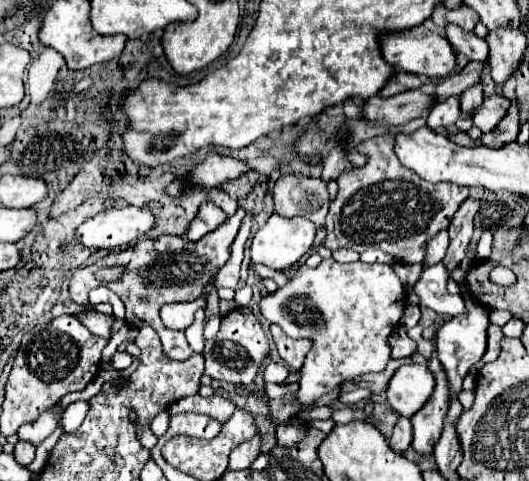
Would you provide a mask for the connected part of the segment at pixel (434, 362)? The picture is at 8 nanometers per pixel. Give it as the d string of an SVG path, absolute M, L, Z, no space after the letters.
M433 356L429 360L429 368L435 374L435 392L431 400L411 418L413 424L413 450L419 456L429 456L433 452L435 442L441 436L443 428L443 416L447 412L447 380L443 374L443 368L439 360Z

